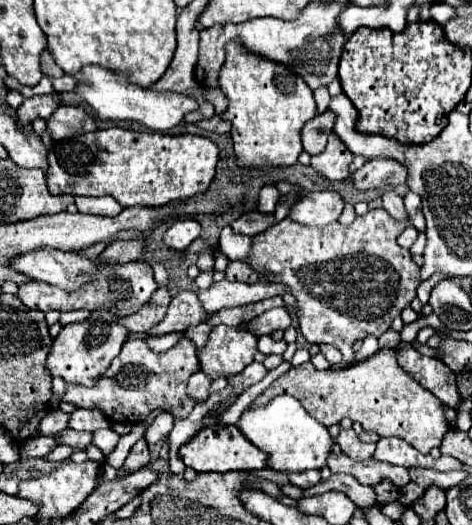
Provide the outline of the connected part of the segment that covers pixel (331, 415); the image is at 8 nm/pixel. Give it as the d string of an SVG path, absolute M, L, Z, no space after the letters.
M379 350L375 356L355 362L341 370L315 370L311 362L293 366L289 372L279 376L263 394L259 394L251 408L271 402L279 394L297 398L303 408L315 416L323 426L339 424L341 418L359 422L365 432L377 432L381 438L397 436L417 448L421 454L429 454L431 448L439 446L443 436L449 432L449 422L443 416L441 400L429 390L421 388L399 364L395 350Z

